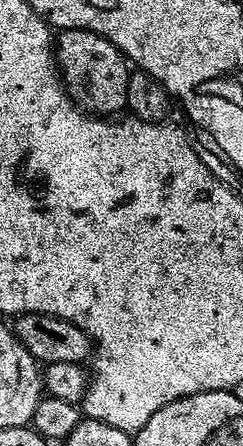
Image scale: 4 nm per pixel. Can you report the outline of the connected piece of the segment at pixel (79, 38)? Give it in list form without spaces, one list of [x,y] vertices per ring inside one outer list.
[[[61,29],[54,38],[54,53],[62,85],[81,110],[97,116],[116,116],[127,107],[130,63],[110,40],[89,30]]]

